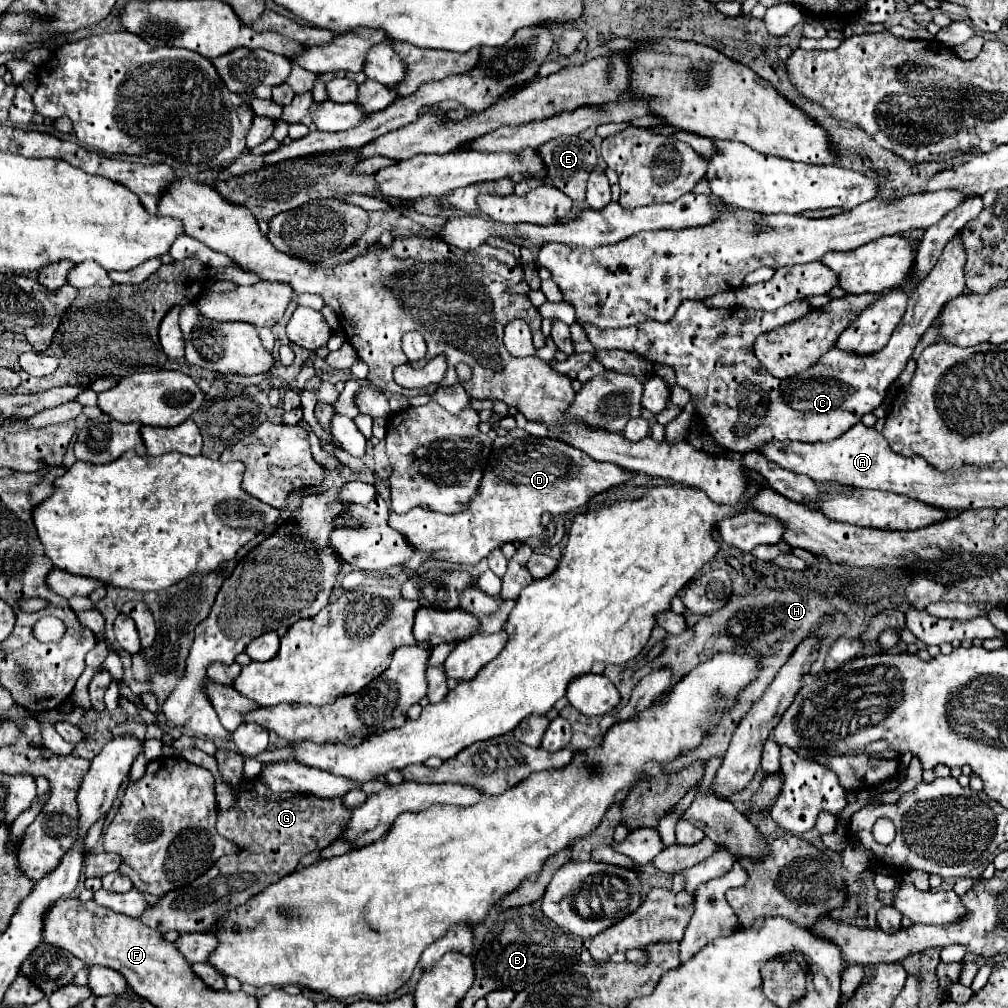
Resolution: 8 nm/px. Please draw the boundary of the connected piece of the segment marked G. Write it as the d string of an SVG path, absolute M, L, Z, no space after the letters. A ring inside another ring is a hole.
M220 749L214 757L218 761L224 783L230 785L234 795L234 805L230 809L218 811L216 827L220 835L234 839L244 851L218 859L214 867L200 879L192 881L192 885L162 895L158 903L148 907L138 917L146 927L158 929L160 933L194 933L212 929L222 915L246 903L250 897L280 881L284 875L294 873L304 855L322 851L324 847L338 841L348 825L350 809L342 803L342 799L320 799L312 795L284 793L276 795L266 791L264 779L244 777L244 757L240 753Z

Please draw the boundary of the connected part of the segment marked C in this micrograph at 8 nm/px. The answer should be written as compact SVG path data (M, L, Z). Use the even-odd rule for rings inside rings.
M956 235L942 251L938 263L934 269L920 281L920 285L912 291L908 297L908 309L904 319L898 323L896 331L892 333L888 345L872 355L856 355L850 351L842 351L838 347L832 347L826 353L826 359L820 357L810 369L808 377L792 377L792 379L776 379L772 377L764 365L754 355L754 341L756 337L782 327L786 323L792 323L806 313L812 311L812 305L804 299L792 301L776 311L760 311L760 309L748 309L748 307L732 307L732 309L714 309L706 307L702 301L684 301L680 309L676 311L674 319L670 323L640 323L636 327L626 329L600 329L592 323L584 323L584 331L588 341L592 343L592 353L572 353L564 363L552 365L558 373L568 371L580 371L588 367L596 359L596 353L602 349L622 349L636 353L652 363L670 365L676 371L678 385L686 389L692 397L694 405L694 419L698 419L704 427L704 431L712 437L712 441L726 449L726 451L758 451L766 443L772 441L832 441L840 437L848 427L856 425L866 413L874 413L888 391L888 387L898 379L898 375L904 371L908 359L912 357L912 351L916 343L922 339L926 329L934 323L936 315L940 313L940 307L944 307L946 301L958 297L964 293L964 249L960 243L960 235Z

